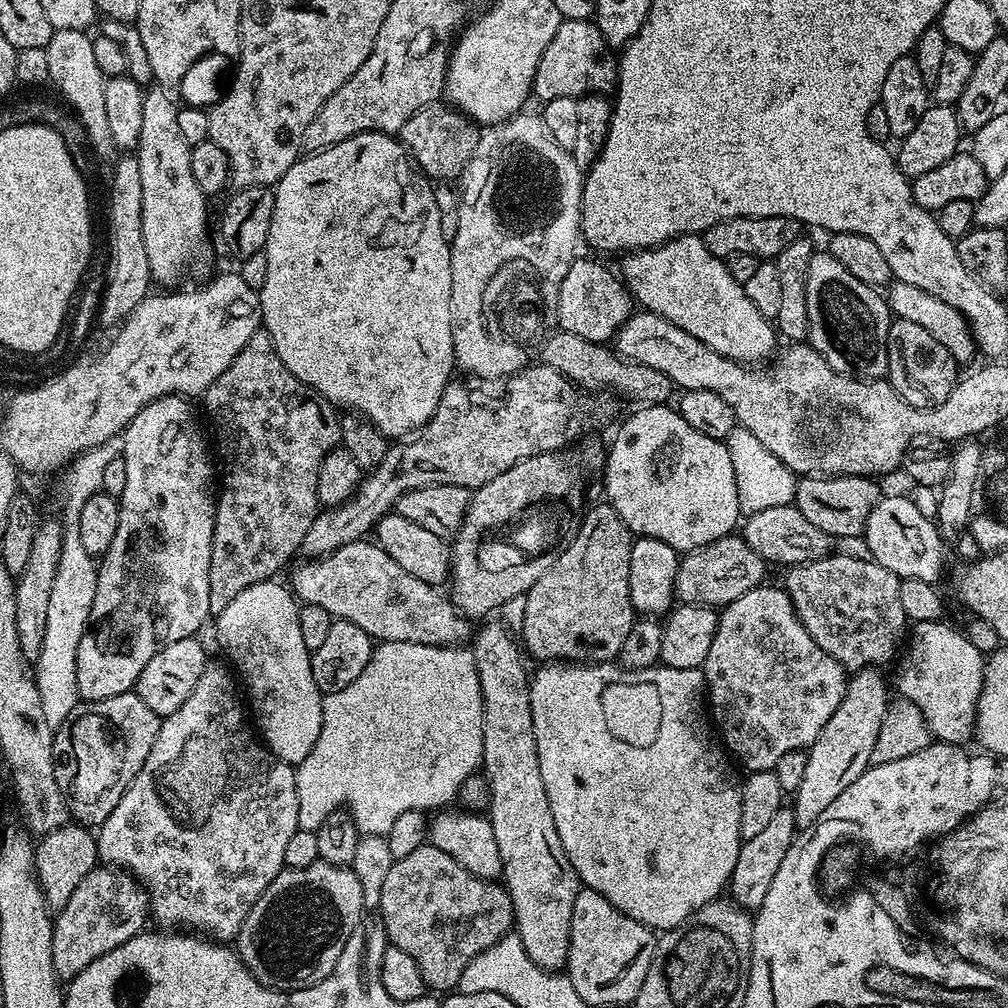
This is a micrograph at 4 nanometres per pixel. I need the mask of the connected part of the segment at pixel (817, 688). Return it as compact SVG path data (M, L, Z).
M780 586L768 587L750 590L719 609L710 654L706 654L702 665L711 723L735 763L741 769L748 768L744 770L749 773L775 769L778 758L790 754L790 750L811 748L822 734L822 726L830 722L830 714L838 710L846 687L846 670L806 634L788 593Z

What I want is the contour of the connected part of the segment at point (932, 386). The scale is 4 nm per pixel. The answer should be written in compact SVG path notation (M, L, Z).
M899 318L893 319L888 325L888 383L894 386L896 393L910 406L915 408L933 408L943 402L954 390L958 379L958 365L956 360L930 334L930 330L925 330L918 326L918 322L906 322Z

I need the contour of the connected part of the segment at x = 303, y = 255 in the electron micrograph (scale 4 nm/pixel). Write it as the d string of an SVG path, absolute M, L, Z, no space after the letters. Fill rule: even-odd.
M363 132L357 136L346 138L346 142L338 142L329 148L321 148L318 152L301 155L300 159L294 162L294 166L290 166L290 170L286 170L286 174L282 174L282 178L274 186L274 218L270 222L270 234L266 238L264 252L266 253L266 282L258 290L260 293L260 318L263 331L270 334L270 338L274 342L274 350L278 354L278 358L282 358L286 370L290 370L290 374L297 376L303 384L310 386L319 396L326 397L331 404L365 416L383 436L408 438L419 433L438 410L438 402L442 398L446 386L453 379L454 361L452 355L454 354L454 342L452 341L452 315L450 314L450 254L452 250L450 241L442 234L442 222L440 221L440 211L436 201L436 188L433 181L424 175L423 170L412 159L411 152L404 147L395 135L387 132Z

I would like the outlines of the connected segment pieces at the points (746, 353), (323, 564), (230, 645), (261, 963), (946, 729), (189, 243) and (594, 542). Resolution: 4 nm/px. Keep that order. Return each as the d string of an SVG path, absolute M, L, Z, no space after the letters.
M703 235L676 236L654 248L627 253L621 260L619 275L643 311L666 318L666 322L686 330L710 350L739 364L759 365L777 351L778 333L773 321L758 314L758 306L746 298L744 286L734 282L727 263L710 254Z
M371 539L355 540L329 556L304 563L308 564L300 564L292 572L290 588L295 599L322 606L322 610L330 610L333 618L362 626L373 641L464 646L473 635L469 617L457 609L444 592L440 593L439 587L414 578L414 574L406 574L406 570Z
M272 580L250 586L226 606L216 617L216 636L232 659L231 667L248 687L250 708L256 711L263 743L276 755L293 766L300 764L314 750L322 730L322 693L314 682L312 653L302 642L298 626L300 604L287 587Z
M319 859L305 868L285 868L283 872L278 873L274 882L270 882L270 886L266 886L262 898L258 898L258 902L254 902L250 914L245 918L244 925L240 928L239 936L234 941L234 948L240 953L241 962L250 970L250 974L254 974L254 978L258 978L258 982L262 982L262 986L277 988L279 992L297 992L315 984L322 984L326 977L332 975L334 966L338 966L338 958L342 958L342 950L346 946L350 934L354 934L354 930L360 925L365 915L362 882L358 882L358 878L352 873L351 867L334 866Z
M921 620L913 625L914 630L912 632L911 629L905 650L895 665L897 668L892 684L897 688L897 695L914 702L922 711L929 733L939 743L964 746L964 743L973 739L975 733L976 706L985 678L985 657L983 651L974 646L961 629L958 631L944 623L942 620Z
M152 86L144 93L144 101L142 102L142 134L140 135L140 144L134 150L136 161L138 162L138 174L140 175L140 185L142 186L142 194L140 195L140 217L142 218L142 246L146 246L146 258L150 262L150 274L153 281L159 284L176 284L188 272L188 267L199 258L204 252L204 247L208 244L208 204L209 197L204 195L204 191L198 186L197 179L194 178L194 170L190 166L190 154L192 149L186 142L186 138L182 138L182 129L178 126L178 114L180 108L170 97L167 96L165 89L160 86Z
M601 502L585 514L572 545L555 557L546 574L522 597L524 617L518 636L529 657L540 660L536 662L573 664L607 664L619 657L634 621L630 602L633 539L611 504Z

